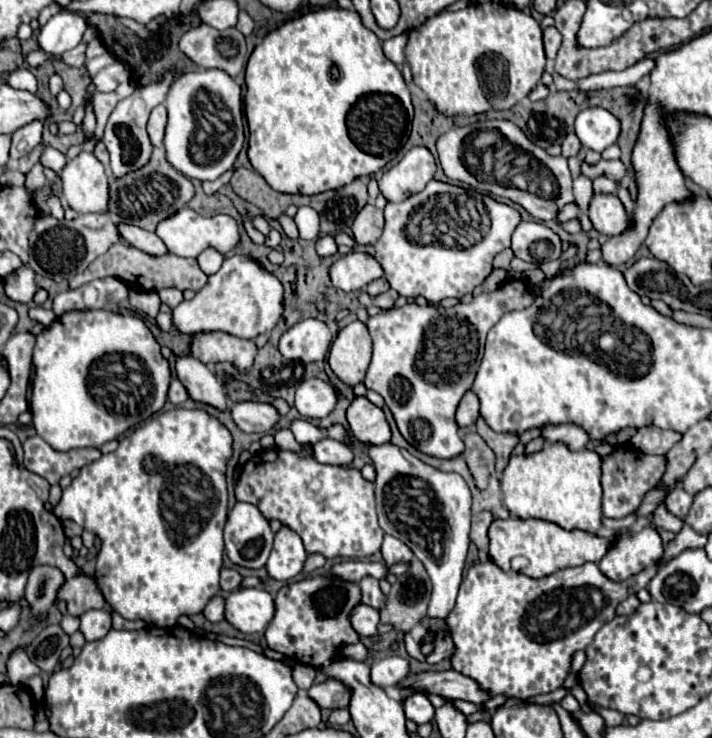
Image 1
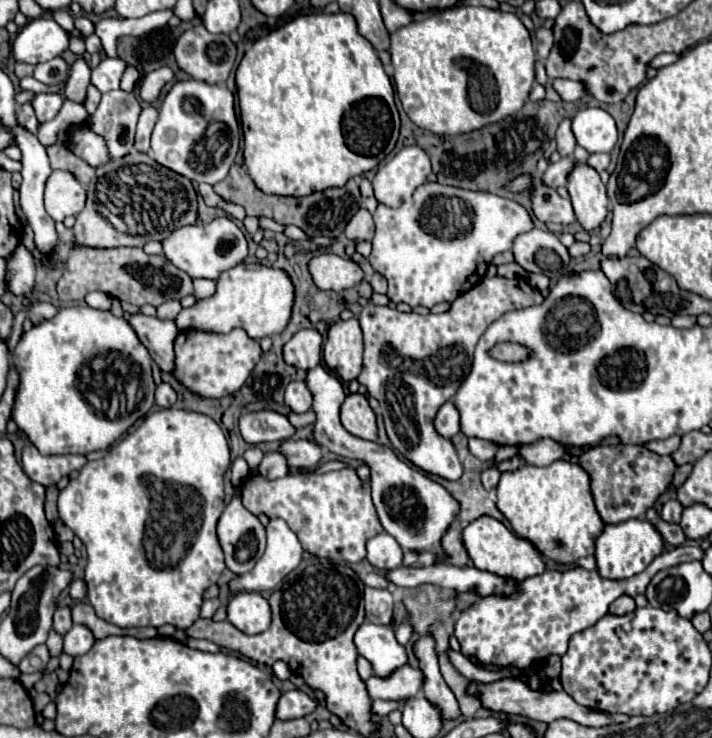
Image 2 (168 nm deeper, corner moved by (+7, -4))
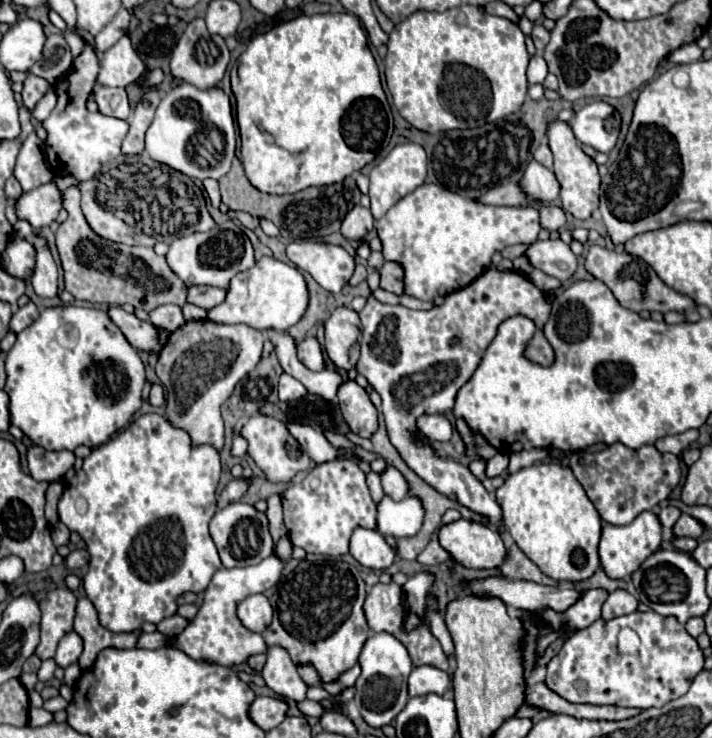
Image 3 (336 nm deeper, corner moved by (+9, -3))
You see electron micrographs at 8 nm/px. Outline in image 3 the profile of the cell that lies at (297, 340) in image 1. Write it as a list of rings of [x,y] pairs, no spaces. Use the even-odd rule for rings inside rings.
[[[304,338],[300,344],[298,344],[298,356],[300,356],[300,362],[314,370],[314,372],[320,372],[324,370],[324,358],[322,358],[322,348],[318,344],[316,338]]]

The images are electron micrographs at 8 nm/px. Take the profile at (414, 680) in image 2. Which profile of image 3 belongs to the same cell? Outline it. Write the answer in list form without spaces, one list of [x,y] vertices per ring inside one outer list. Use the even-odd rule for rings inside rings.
[[[432,666],[414,668],[408,678],[408,688],[410,688],[410,696],[422,696],[422,694],[442,696],[452,688],[450,674],[440,668],[432,668]]]

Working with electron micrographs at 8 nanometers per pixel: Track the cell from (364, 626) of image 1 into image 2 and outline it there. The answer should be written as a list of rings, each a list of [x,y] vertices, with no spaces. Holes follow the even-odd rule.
[[[370,621],[362,623],[354,635],[354,643],[358,653],[372,663],[374,673],[380,677],[386,677],[386,673],[392,673],[398,665],[408,661],[404,647],[398,645],[394,631],[386,625],[376,625]]]

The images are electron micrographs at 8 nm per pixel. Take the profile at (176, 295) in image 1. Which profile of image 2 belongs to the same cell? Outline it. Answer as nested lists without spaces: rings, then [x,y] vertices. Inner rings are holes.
[[[166,301],[158,307],[158,319],[176,319],[180,309],[180,301]]]

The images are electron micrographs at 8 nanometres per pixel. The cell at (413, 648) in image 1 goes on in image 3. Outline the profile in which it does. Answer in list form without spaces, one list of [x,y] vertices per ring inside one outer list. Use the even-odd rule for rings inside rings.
[[[302,700],[302,702],[296,702],[298,704],[298,710],[304,714],[304,716],[322,716],[326,710],[318,704],[318,702],[312,702],[312,700]]]

